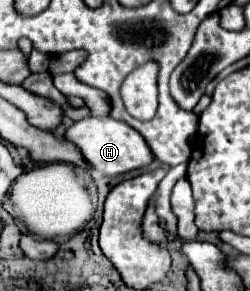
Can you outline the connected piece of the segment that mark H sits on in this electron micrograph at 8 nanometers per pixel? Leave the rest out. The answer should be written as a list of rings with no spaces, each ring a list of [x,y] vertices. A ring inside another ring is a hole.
[[[109,115],[107,117],[87,117],[87,119],[73,123],[65,131],[63,139],[77,145],[77,151],[81,153],[81,157],[85,157],[85,161],[91,165],[91,169],[95,169],[101,175],[109,175],[109,177],[127,173],[131,169],[145,167],[153,161],[151,149],[147,147],[145,139],[127,123],[121,123]]]

